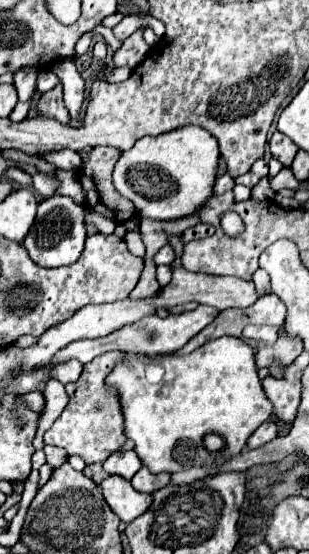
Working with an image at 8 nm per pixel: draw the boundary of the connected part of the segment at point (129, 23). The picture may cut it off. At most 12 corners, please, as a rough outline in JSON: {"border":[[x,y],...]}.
{"border":[[125,16],[113,34],[123,42],[139,26],[163,26],[155,18]]}

